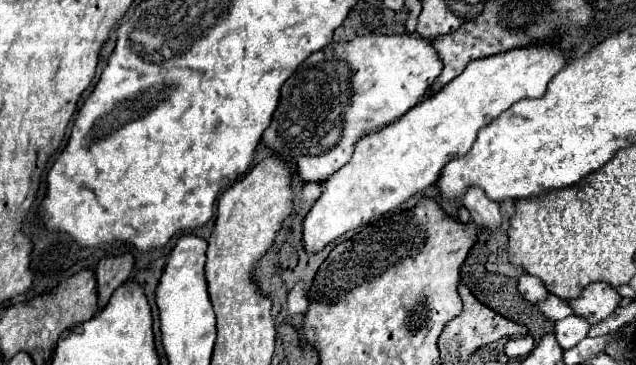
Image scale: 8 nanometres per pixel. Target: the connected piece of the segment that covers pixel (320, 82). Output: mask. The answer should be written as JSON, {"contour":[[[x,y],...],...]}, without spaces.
{"contour":[[[370,34],[370,36],[358,36],[358,38],[350,40],[350,42],[336,42],[336,44],[330,44],[330,46],[326,46],[324,50],[314,52],[312,58],[306,58],[306,60],[300,64],[300,68],[284,82],[284,86],[282,86],[282,96],[280,96],[280,104],[278,104],[278,108],[276,108],[276,112],[274,112],[272,124],[270,124],[268,130],[264,132],[262,142],[264,142],[268,148],[272,148],[278,156],[296,162],[298,172],[300,172],[300,176],[302,176],[304,182],[328,180],[336,170],[340,170],[340,168],[350,160],[350,156],[352,156],[352,152],[354,152],[354,144],[356,144],[362,136],[372,134],[372,132],[376,132],[376,130],[388,126],[388,124],[392,124],[394,120],[398,120],[400,116],[404,116],[410,108],[414,108],[418,102],[422,102],[422,100],[426,98],[426,94],[430,92],[430,86],[434,84],[434,80],[440,76],[442,66],[444,66],[444,64],[442,64],[442,58],[440,58],[438,50],[432,46],[430,40],[426,40],[426,38],[418,36],[418,34],[402,34],[402,36],[378,36],[378,34]]]}

